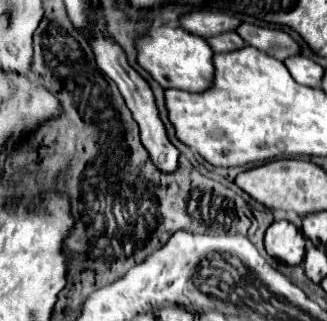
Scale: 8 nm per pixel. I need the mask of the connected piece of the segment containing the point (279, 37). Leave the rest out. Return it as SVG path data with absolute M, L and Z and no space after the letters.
M242 23L236 31L242 39L246 39L248 45L258 47L260 51L286 61L288 57L300 55L300 43L296 39L292 39L286 31L282 29L272 29L272 27L258 27L258 25L250 25L250 23Z

